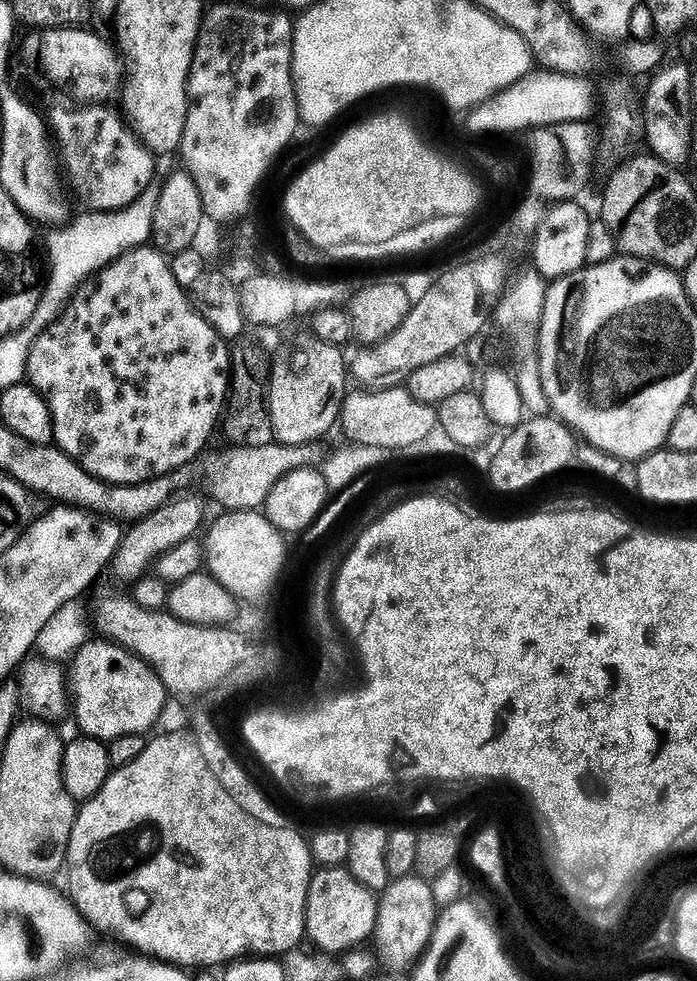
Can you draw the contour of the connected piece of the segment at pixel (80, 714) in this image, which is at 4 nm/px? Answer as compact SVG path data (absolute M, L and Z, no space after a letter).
M97 639L82 645L71 661L74 718L81 733L105 742L146 733L159 722L168 703L165 684L156 684L156 680L152 680L157 670L151 664L147 663L145 668L136 664L139 656L128 660L132 652L107 639Z

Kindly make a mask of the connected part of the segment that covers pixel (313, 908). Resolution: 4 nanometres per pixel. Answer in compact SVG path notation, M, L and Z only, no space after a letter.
M347 867L317 871L308 891L306 936L324 954L351 953L373 939L378 919L378 900L368 888L359 888Z

